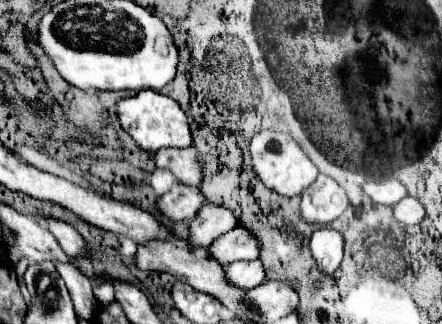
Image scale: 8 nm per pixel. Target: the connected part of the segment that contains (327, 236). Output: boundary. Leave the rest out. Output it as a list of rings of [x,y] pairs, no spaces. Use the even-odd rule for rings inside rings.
[[[319,228],[309,240],[311,256],[323,274],[333,274],[343,260],[343,236],[331,228]]]

